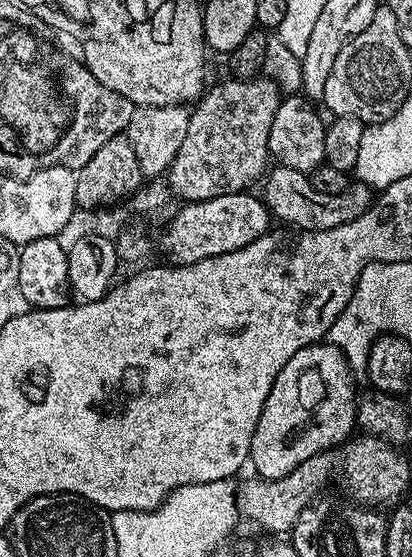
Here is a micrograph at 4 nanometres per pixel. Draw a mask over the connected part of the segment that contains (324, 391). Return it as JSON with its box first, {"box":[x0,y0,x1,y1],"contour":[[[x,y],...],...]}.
{"box":[250,342,358,480],"contour":[[[319,342],[299,349],[290,358],[286,367],[282,368],[278,380],[274,380],[274,388],[270,388],[270,396],[266,396],[262,416],[258,416],[258,428],[254,428],[254,440],[250,444],[250,466],[256,469],[253,471],[261,478],[278,480],[282,476],[289,475],[310,456],[343,445],[357,427],[358,393],[356,394],[354,385],[356,380],[344,354],[332,343]]]}

